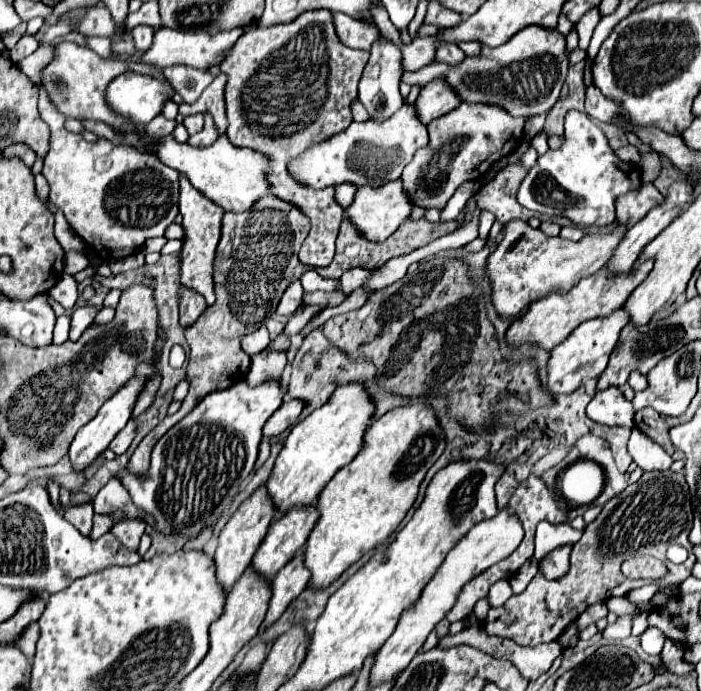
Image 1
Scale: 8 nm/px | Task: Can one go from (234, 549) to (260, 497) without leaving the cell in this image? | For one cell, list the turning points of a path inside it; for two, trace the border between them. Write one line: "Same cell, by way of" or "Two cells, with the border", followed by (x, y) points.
Same cell, by way of (232, 533)

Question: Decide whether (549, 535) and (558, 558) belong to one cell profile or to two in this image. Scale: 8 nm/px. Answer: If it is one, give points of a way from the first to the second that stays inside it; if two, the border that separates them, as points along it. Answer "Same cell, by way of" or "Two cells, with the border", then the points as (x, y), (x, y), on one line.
Two cells, with the border (538, 560), (541, 560), (545, 555), (548, 555), (550, 553), (550, 550), (553, 550), (554, 548), (560, 547), (564, 544), (574, 544)

